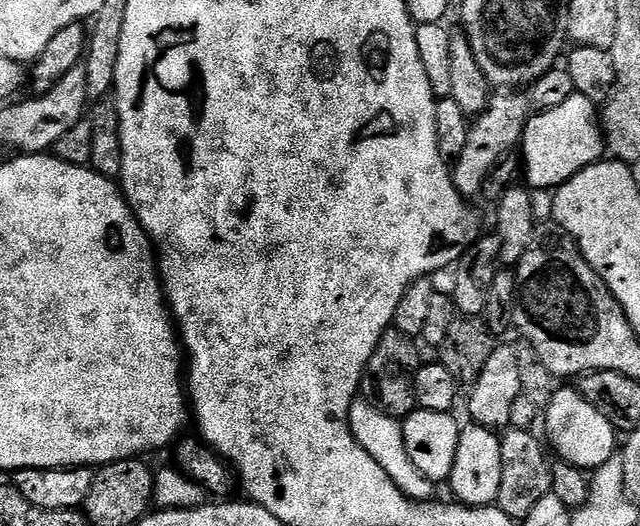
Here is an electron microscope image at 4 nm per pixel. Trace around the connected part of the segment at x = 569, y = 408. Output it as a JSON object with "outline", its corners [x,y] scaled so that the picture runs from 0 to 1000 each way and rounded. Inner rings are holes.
{"outline":[[[872,738],[866,745],[861,766],[856,778],[850,779],[848,785],[848,808],[852,800],[852,823],[850,829],[858,829],[856,844],[864,844],[863,859],[869,863],[875,875],[892,880],[898,888],[916,895],[925,895],[938,888],[942,880],[948,880],[955,871],[966,859],[967,838],[964,846],[964,831],[967,831],[966,817],[958,814],[958,808],[950,800],[945,791],[930,776],[925,766],[906,743],[900,738],[895,740],[877,740]]]}

